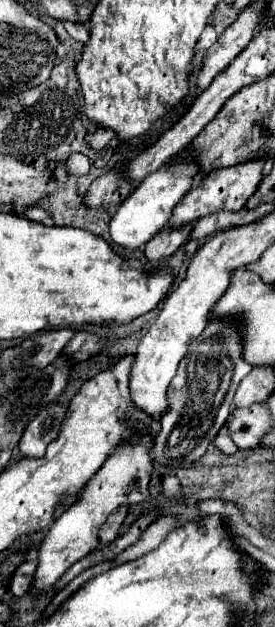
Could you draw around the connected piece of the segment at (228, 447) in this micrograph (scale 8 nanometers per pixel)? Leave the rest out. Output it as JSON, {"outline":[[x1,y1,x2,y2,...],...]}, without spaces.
{"outline":[[226,425,221,428,214,442,217,448,226,455,233,455,238,450,237,446,228,434]]}

